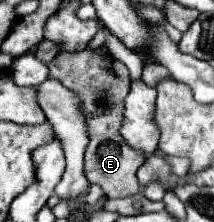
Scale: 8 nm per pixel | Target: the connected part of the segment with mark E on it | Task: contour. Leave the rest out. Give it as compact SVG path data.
M86 48L86 50L80 50L80 54L64 54L64 58L52 60L48 68L50 68L50 78L58 78L70 92L74 92L78 96L80 112L86 116L90 142L88 142L86 154L84 154L84 168L86 168L88 182L98 184L106 192L106 198L124 198L124 196L136 194L140 190L136 170L142 166L142 162L146 158L144 158L144 154L132 150L118 132L122 118L124 118L124 98L130 92L128 68L124 64L120 64L110 52L104 52L102 48Z

